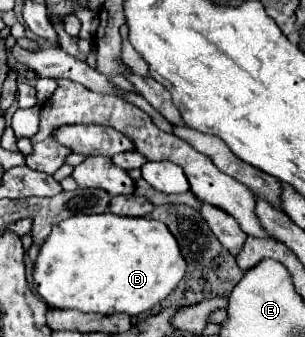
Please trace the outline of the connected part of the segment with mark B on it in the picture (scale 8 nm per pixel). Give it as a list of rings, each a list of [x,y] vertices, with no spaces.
[[[104,212],[98,216],[72,216],[52,228],[50,238],[40,248],[34,266],[34,284],[50,308],[74,308],[80,312],[96,314],[126,312],[130,316],[138,316],[164,300],[178,286],[184,274],[186,260],[176,238],[170,234],[164,222],[152,220],[148,216],[132,218]]]

